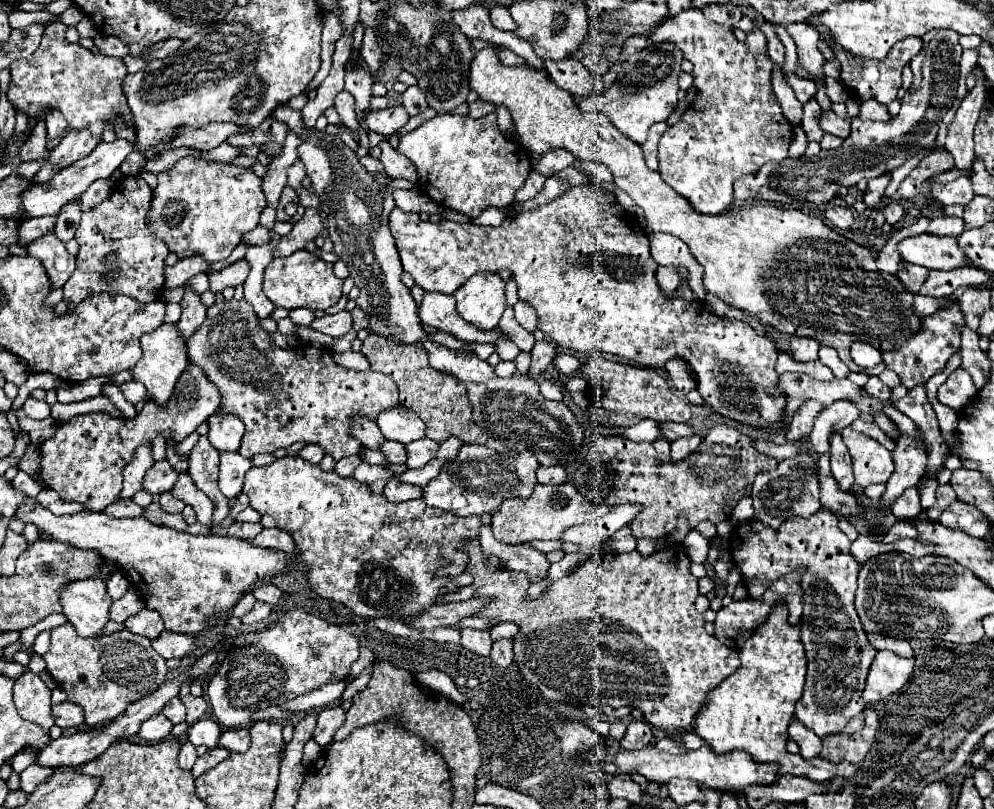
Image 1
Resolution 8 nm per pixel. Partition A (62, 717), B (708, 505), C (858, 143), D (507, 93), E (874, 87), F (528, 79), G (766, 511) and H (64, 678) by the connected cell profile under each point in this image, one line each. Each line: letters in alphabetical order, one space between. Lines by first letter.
A
B
C
D F
E
G
H

